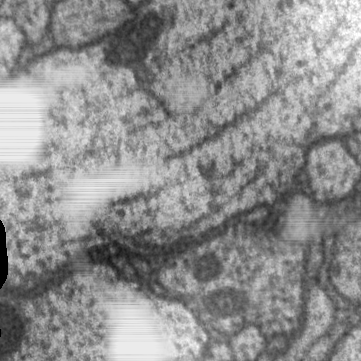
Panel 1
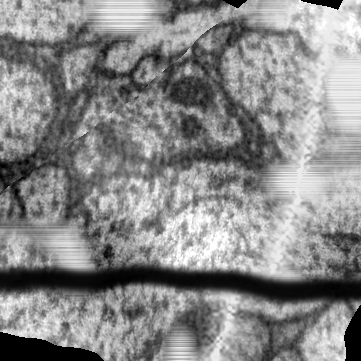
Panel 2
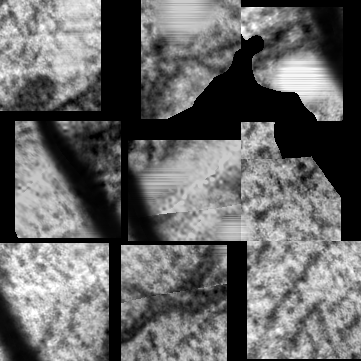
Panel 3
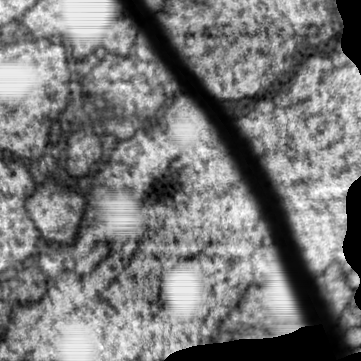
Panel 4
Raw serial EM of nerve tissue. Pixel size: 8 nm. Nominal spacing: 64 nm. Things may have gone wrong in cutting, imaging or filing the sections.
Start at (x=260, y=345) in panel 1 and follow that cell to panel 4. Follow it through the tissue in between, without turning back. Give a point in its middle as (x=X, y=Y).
(x=119, y=35)

